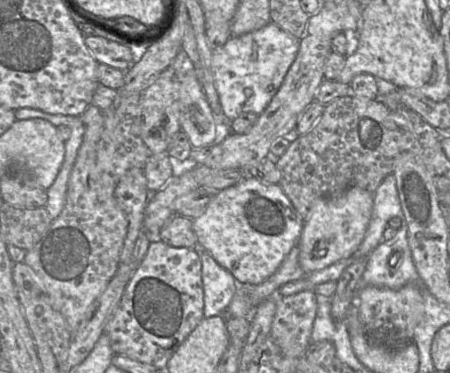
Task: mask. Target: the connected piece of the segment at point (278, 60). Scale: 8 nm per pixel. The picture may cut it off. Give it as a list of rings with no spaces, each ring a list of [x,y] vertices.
[[[276,23],[240,35],[231,36],[221,47],[212,50],[212,73],[222,111],[227,118],[218,121],[218,133],[231,133],[230,121],[242,113],[261,114],[270,103],[294,62],[300,39],[284,31]]]

